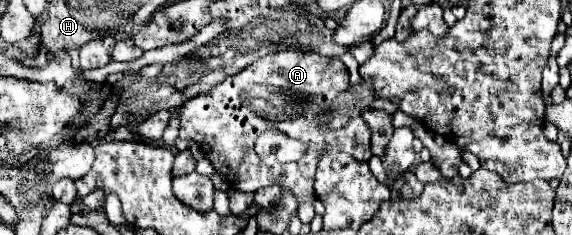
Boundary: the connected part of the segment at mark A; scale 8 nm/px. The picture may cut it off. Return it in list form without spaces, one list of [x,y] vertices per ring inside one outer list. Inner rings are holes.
[[[294,49],[278,51],[266,57],[260,57],[254,65],[246,67],[238,75],[226,77],[220,85],[204,91],[178,109],[170,113],[180,119],[182,139],[192,139],[200,143],[206,157],[212,161],[214,169],[222,173],[230,185],[238,191],[258,191],[274,183],[290,189],[298,201],[314,201],[314,173],[316,165],[324,151],[344,151],[354,155],[358,161],[368,161],[372,151],[368,149],[370,135],[368,125],[362,121],[362,113],[348,119],[340,129],[330,129],[330,123],[320,121],[316,115],[306,117],[304,113],[330,111],[326,107],[330,99],[336,99],[338,93],[348,89],[348,69],[338,57],[324,57],[318,53],[302,53]],[[266,129],[278,129],[286,135],[300,139],[308,147],[308,155],[292,165],[272,165],[266,167],[254,153],[256,135]]]

